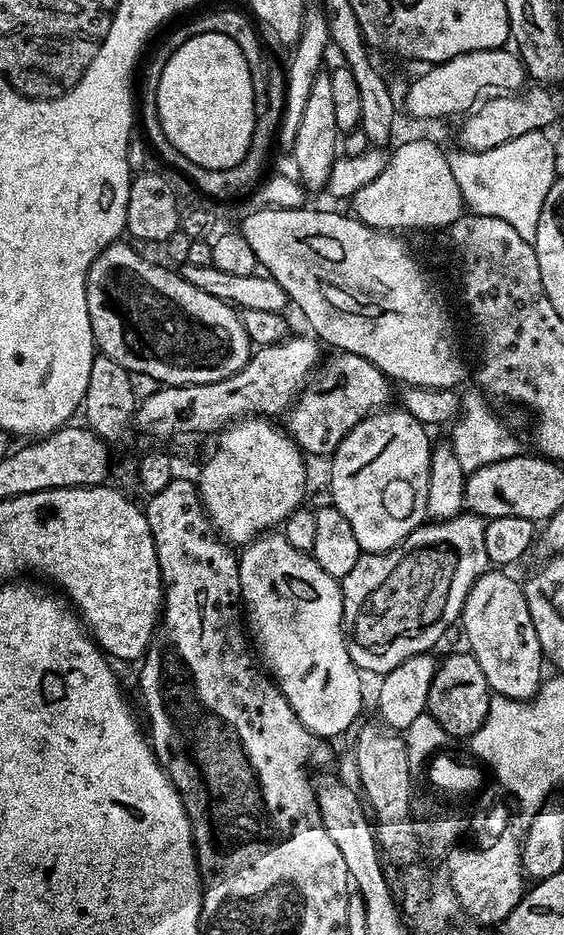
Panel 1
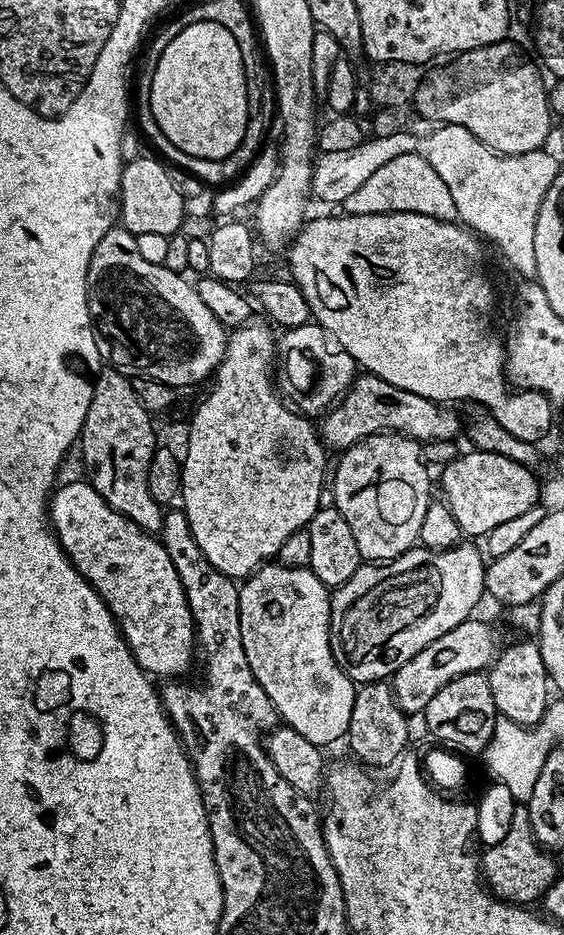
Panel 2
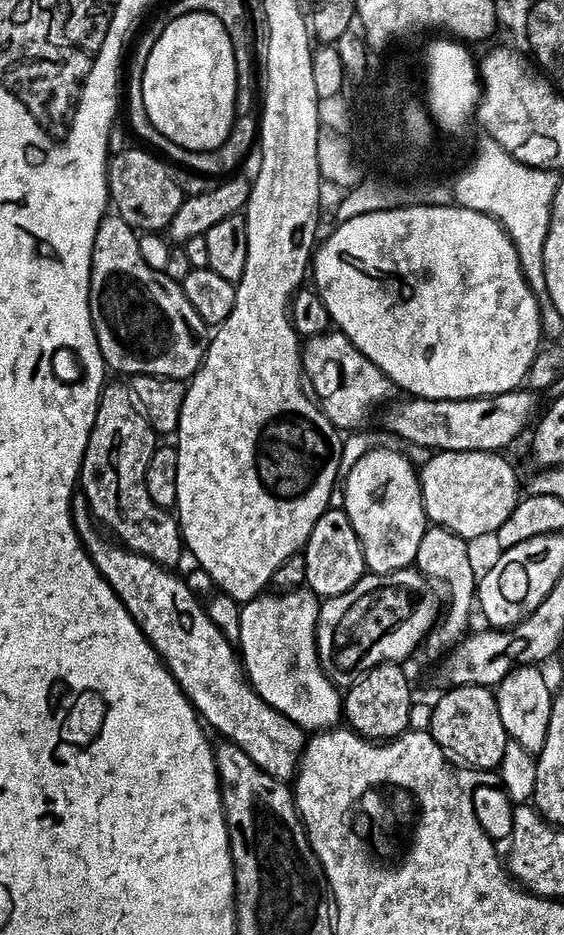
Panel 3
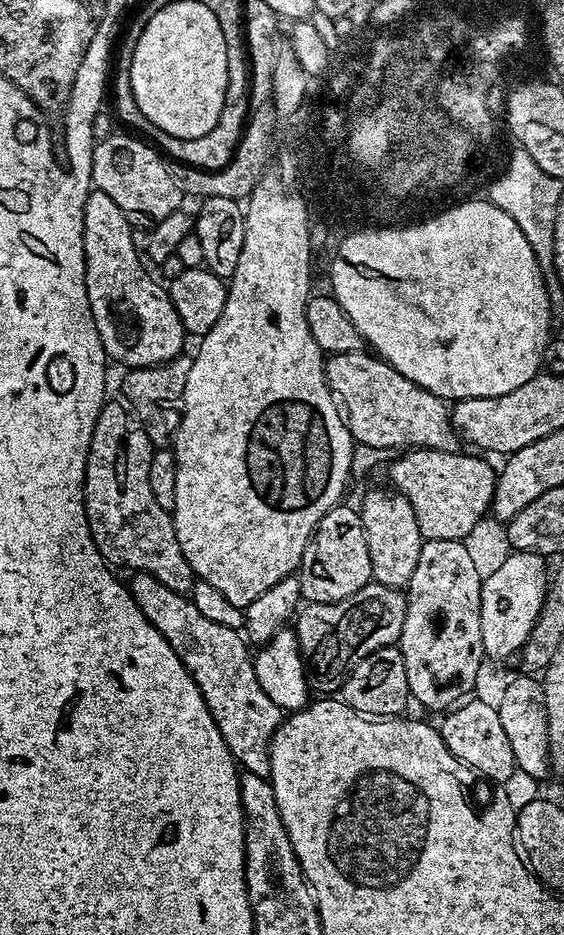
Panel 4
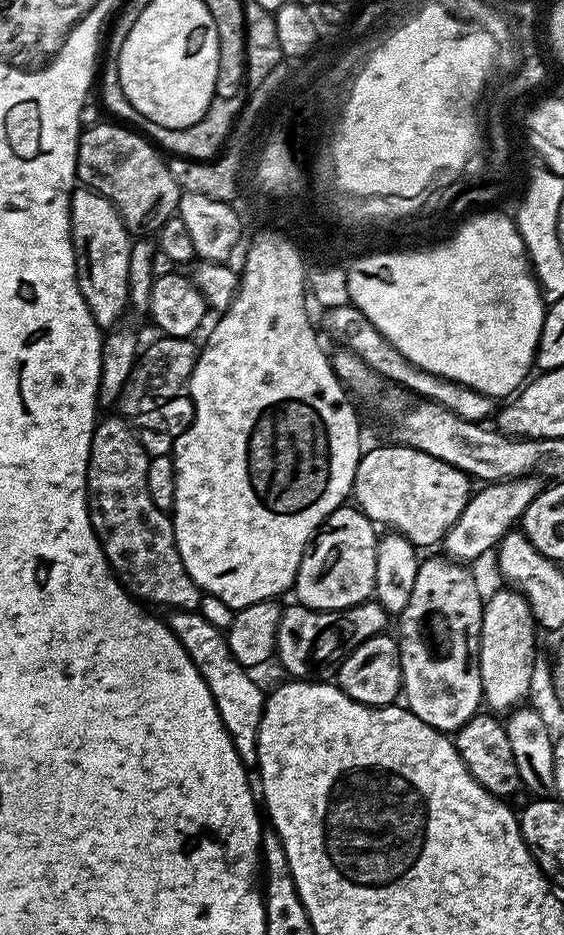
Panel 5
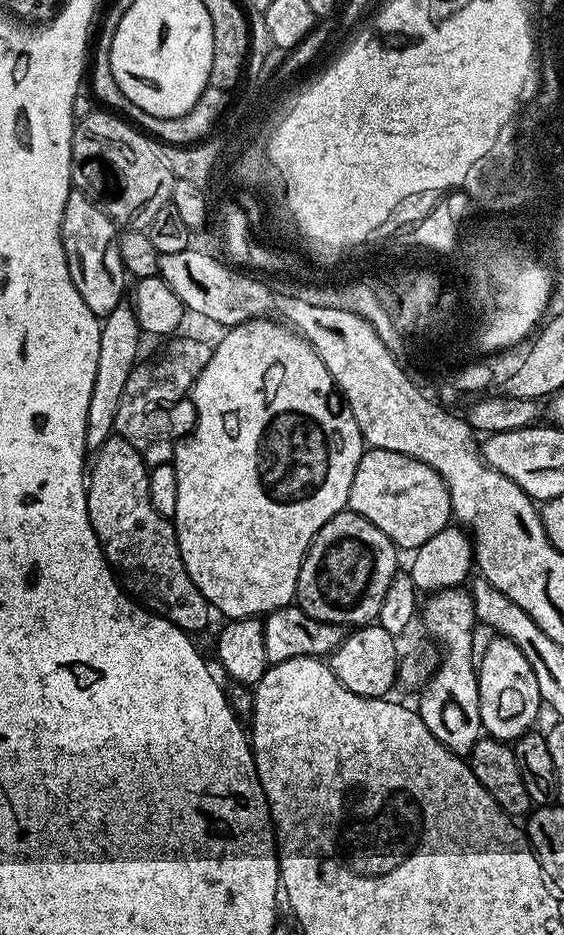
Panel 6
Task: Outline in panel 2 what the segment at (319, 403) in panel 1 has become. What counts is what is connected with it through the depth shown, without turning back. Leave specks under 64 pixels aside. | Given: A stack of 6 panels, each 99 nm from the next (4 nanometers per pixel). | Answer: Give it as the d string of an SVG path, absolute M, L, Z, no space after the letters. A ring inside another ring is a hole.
M371 374L357 375L351 388L335 406L319 417L318 435L325 449L343 450L372 436L375 432L403 432L417 442L424 440L452 440L460 428L460 420L454 413L442 410L434 400L427 400L413 392L402 390L390 382Z

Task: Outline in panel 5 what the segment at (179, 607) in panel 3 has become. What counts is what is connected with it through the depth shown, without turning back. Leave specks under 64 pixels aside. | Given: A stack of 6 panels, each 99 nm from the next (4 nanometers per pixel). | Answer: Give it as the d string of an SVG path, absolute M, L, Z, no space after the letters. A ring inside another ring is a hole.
M176 610L169 615L172 617L167 617L166 623L178 638L178 642L182 642L186 654L190 654L190 658L194 662L198 674L202 674L206 686L210 686L210 694L218 706L218 714L222 718L242 762L246 766L255 765L258 726L262 722L266 699L265 689L260 689L252 681L253 673L249 669L243 668L234 658L234 654L230 654L227 635L221 629L219 632L206 617L200 615L199 611L181 612Z

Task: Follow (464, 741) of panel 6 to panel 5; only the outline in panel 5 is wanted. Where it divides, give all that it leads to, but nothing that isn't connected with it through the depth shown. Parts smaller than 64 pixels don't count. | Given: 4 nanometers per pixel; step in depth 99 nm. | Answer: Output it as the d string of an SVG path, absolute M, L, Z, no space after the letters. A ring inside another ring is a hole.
M443 554L427 560L421 559L418 578L406 610L398 614L400 632L400 665L402 666L402 700L408 709L426 726L434 726L439 732L455 734L470 718L481 711L484 691L480 677L480 631L485 597L472 577L471 567Z

